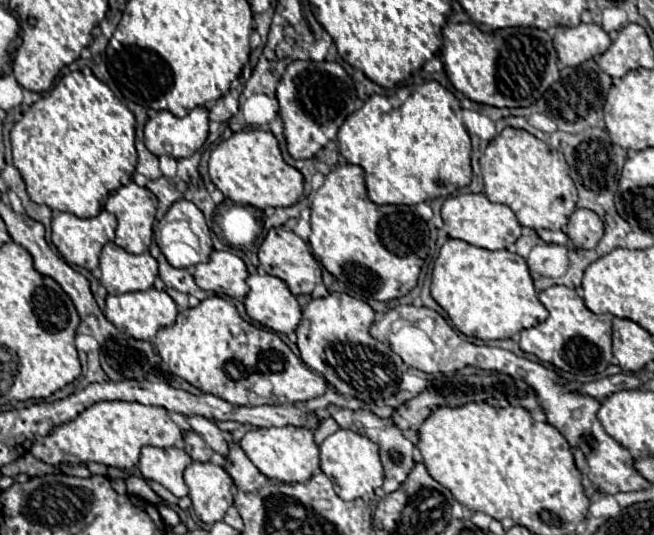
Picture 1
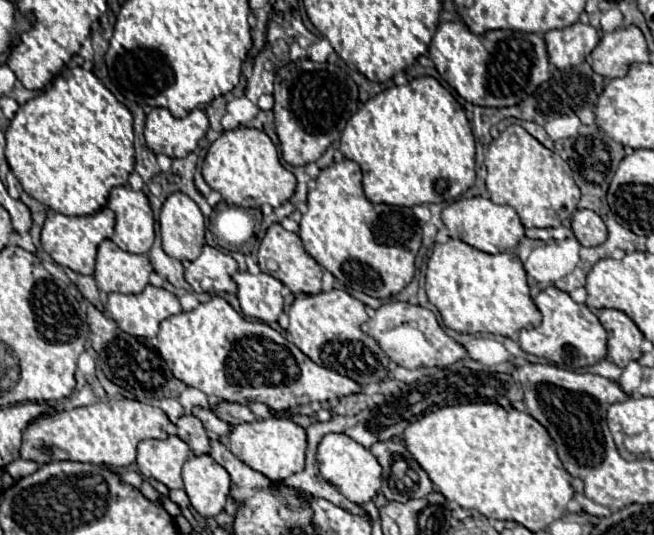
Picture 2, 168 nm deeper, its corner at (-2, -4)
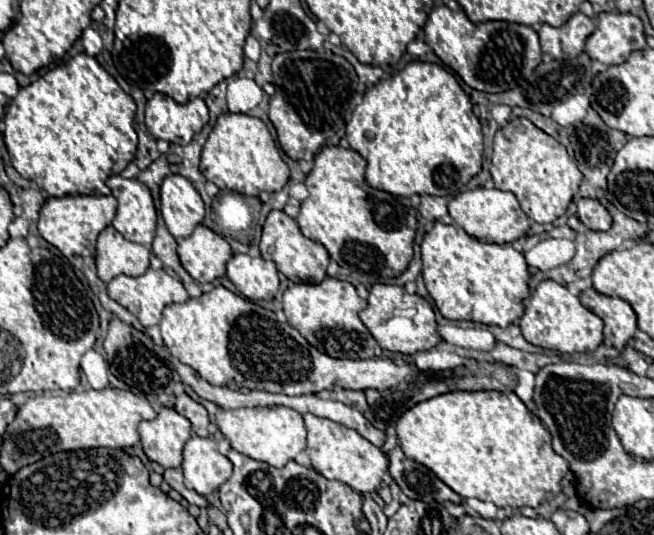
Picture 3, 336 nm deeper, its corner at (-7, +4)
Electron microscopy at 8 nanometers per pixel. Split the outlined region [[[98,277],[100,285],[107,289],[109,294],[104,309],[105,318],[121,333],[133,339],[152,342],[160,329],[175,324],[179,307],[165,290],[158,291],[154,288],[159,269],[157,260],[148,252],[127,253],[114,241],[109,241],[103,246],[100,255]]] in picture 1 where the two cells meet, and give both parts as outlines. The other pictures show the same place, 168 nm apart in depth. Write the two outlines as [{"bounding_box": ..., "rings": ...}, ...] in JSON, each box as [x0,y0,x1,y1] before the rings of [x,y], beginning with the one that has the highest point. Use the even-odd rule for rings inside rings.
[{"bounding_box":[98,241,159,295],"rings":[[[109,241],[100,255],[98,277],[100,285],[111,295],[147,291],[159,277],[158,263],[148,252],[127,253]]]},{"bounding_box":[104,287,179,342],"rings":[[[154,287],[147,291],[123,293],[120,295],[109,294],[106,298],[104,309],[105,318],[109,320],[117,330],[133,339],[152,342],[155,336],[163,329],[175,324],[179,307],[167,292],[158,291]]]}]

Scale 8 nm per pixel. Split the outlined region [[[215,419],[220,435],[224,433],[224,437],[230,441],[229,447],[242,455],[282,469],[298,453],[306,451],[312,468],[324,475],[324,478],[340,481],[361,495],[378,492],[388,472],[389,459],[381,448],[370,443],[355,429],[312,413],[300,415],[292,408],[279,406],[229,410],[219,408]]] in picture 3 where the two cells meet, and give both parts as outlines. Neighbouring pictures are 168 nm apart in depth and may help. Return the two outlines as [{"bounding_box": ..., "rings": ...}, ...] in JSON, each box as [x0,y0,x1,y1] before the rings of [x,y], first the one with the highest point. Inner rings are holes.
[{"bounding_box":[216,406,307,469],"rings":[[[270,406],[237,409],[219,408],[216,413],[219,433],[228,437],[229,447],[256,461],[267,463],[271,467],[282,469],[294,460],[298,453],[305,451],[307,445],[307,427],[303,415],[292,408]]]},{"bounding_box":[303,413,389,495],"rings":[[[312,413],[303,415],[307,427],[306,453],[310,457],[312,468],[324,475],[324,478],[340,481],[361,495],[371,494],[380,489],[384,476],[388,472],[389,459],[382,449],[362,437],[355,429],[334,423],[330,419],[317,417]]]}]

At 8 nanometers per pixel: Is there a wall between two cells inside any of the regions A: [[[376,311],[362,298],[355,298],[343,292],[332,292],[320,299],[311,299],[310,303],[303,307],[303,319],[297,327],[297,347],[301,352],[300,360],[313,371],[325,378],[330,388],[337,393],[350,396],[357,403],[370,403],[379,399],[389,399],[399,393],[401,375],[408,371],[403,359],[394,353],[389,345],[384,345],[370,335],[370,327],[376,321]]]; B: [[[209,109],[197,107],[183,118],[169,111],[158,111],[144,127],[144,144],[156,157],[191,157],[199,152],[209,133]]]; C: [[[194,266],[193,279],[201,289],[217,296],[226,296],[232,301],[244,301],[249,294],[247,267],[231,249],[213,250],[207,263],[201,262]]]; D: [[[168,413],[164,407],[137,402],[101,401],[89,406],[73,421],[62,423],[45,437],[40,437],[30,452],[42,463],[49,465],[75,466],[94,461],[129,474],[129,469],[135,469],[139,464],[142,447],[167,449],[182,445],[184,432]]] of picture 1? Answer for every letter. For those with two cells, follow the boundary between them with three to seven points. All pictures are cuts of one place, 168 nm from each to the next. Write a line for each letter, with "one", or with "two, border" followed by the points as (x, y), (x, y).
A: one
B: one
C: one
D: one

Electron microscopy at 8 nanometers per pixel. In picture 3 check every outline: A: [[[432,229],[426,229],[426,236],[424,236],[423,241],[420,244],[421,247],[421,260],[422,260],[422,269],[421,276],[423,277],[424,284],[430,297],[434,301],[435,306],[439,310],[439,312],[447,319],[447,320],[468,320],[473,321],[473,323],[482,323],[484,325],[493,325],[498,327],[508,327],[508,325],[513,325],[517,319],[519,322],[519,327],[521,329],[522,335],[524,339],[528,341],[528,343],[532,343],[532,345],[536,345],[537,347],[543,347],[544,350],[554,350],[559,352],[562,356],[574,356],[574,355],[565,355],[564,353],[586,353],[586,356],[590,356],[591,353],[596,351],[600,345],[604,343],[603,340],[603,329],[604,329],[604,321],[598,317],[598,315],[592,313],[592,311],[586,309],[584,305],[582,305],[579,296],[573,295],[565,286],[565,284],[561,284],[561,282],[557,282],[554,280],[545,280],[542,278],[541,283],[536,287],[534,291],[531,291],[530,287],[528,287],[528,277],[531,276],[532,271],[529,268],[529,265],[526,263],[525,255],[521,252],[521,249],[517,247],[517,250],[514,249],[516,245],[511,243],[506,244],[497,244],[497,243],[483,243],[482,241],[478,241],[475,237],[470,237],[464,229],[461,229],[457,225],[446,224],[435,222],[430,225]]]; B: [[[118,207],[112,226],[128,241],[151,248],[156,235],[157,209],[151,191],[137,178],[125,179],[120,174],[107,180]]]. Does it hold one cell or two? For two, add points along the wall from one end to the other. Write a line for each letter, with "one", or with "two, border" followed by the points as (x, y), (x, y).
A: two, border (532, 291), (523, 301), (524, 311), (519, 320)
B: one

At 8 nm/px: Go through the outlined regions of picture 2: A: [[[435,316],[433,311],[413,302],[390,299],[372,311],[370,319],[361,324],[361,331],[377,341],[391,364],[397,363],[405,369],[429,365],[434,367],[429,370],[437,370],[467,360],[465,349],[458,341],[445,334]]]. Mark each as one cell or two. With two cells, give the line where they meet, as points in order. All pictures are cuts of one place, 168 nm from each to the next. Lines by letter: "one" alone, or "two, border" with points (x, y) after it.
A: one

